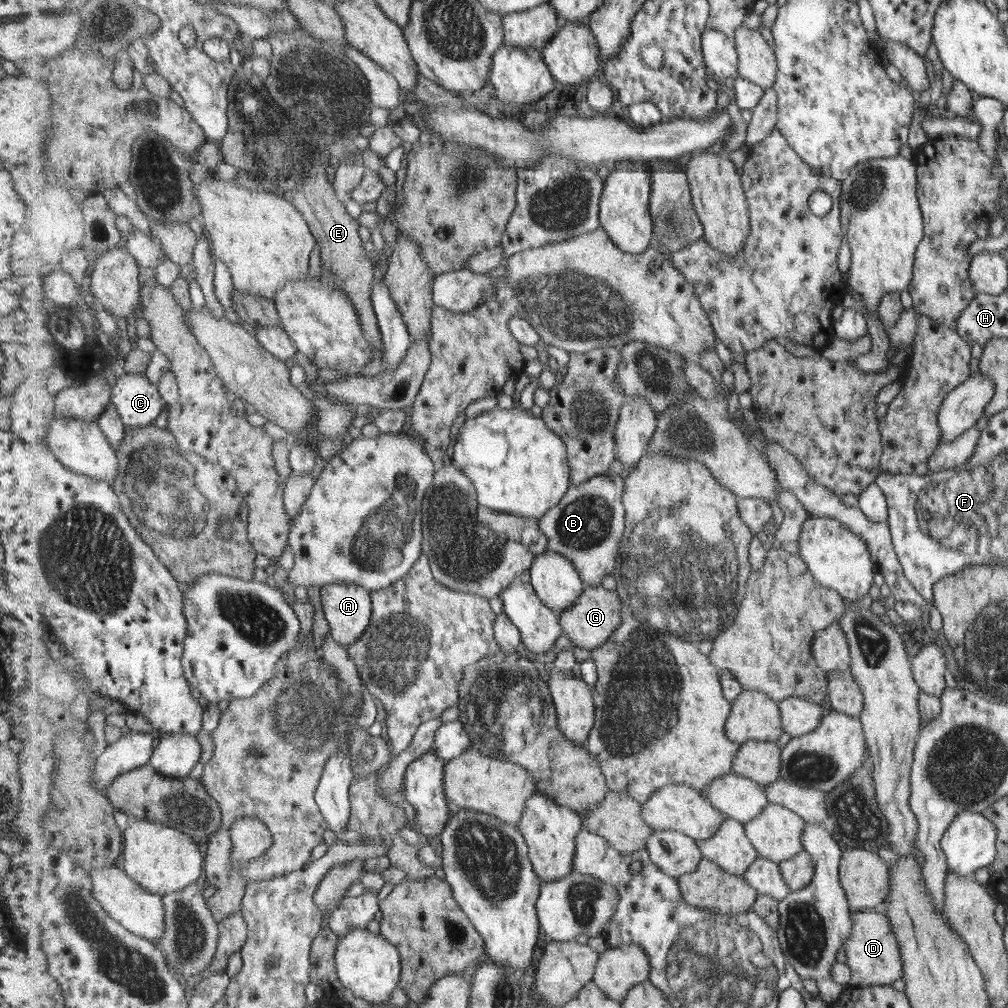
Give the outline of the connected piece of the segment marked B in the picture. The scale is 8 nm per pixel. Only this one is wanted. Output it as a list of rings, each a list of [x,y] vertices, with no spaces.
[[[607,472],[581,485],[571,485],[561,502],[540,519],[541,531],[549,540],[549,552],[566,556],[575,564],[587,586],[599,586],[607,574],[612,574],[621,557],[621,542],[626,533],[626,508],[624,506],[625,479],[616,473]]]

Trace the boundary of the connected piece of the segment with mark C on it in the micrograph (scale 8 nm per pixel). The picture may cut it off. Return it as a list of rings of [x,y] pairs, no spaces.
[[[145,373],[123,374],[112,389],[112,403],[125,426],[143,427],[157,422],[168,403],[158,385]]]

